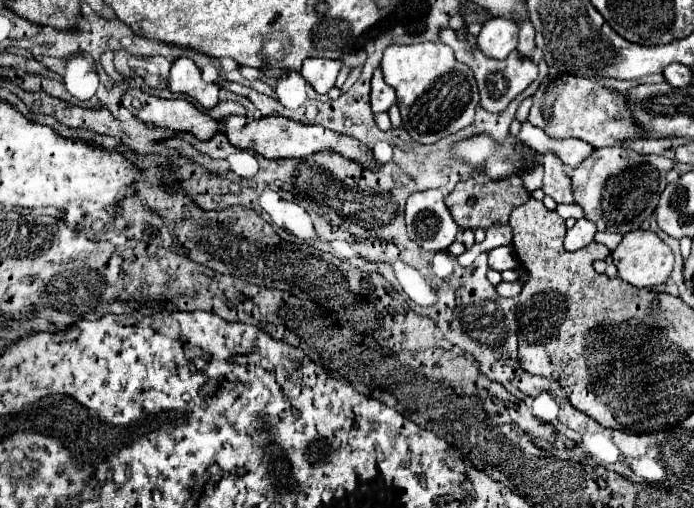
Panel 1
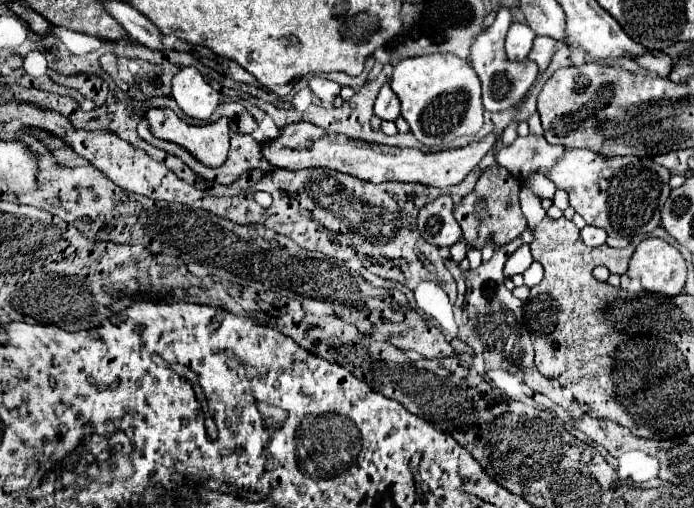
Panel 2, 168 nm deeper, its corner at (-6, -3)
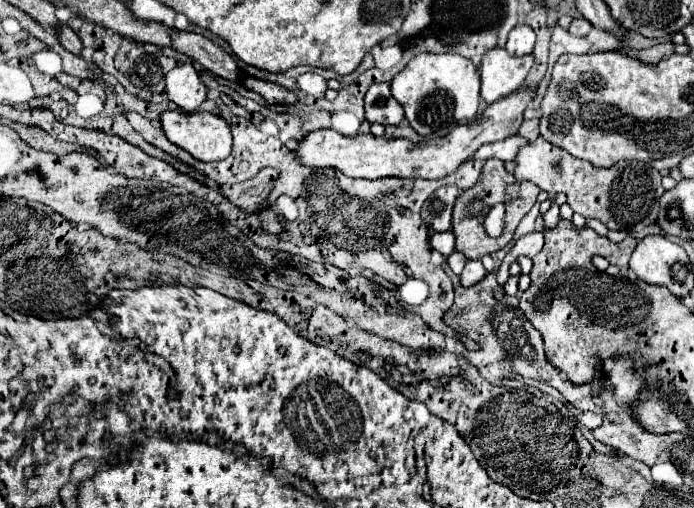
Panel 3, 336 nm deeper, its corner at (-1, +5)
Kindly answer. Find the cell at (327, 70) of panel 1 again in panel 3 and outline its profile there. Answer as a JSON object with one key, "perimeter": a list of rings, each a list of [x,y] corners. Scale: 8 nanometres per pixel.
{"perimeter":[[[313,72],[301,74],[297,78],[297,84],[301,86],[301,90],[305,90],[307,94],[311,94],[315,98],[323,98],[325,90],[327,90],[327,80],[323,76],[319,76],[319,74],[313,74]]]}

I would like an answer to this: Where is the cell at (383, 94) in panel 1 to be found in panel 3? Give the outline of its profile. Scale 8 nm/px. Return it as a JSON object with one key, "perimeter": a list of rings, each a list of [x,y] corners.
{"perimeter":[[[373,84],[365,94],[365,118],[369,122],[379,124],[401,124],[403,120],[403,108],[399,102],[391,96],[389,84]]]}

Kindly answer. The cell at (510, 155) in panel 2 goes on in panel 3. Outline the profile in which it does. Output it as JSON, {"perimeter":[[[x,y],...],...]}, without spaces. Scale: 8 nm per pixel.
{"perimeter":[[[513,134],[501,142],[493,142],[493,144],[483,144],[473,158],[479,158],[479,160],[489,160],[489,158],[499,158],[503,162],[513,162],[519,154],[519,150],[523,146],[527,146],[529,142],[519,136],[519,134]]]}

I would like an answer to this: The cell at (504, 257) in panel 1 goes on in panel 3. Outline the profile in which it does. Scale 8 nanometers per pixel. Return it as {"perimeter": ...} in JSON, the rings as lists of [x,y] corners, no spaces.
{"perimeter":[[[531,232],[531,234],[521,236],[521,238],[515,242],[515,246],[511,248],[511,252],[503,258],[501,266],[499,266],[499,272],[497,272],[499,284],[505,284],[505,282],[507,282],[507,278],[509,278],[509,268],[511,268],[513,262],[517,262],[521,256],[533,258],[541,248],[543,248],[543,234],[541,234],[541,232]]]}

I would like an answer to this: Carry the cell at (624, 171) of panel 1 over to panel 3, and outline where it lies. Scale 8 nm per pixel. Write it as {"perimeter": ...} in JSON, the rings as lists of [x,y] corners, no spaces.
{"perimeter":[[[541,136],[523,148],[515,162],[515,178],[519,182],[529,180],[549,194],[567,194],[567,204],[573,212],[579,212],[585,218],[597,218],[609,230],[639,232],[657,220],[659,198],[665,190],[661,186],[661,174],[651,162],[625,160],[611,168],[597,168],[591,162],[573,158],[569,152],[549,144]]]}

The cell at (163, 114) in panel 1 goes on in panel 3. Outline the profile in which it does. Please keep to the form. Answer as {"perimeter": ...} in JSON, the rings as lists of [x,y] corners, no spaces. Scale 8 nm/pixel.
{"perimeter":[[[167,110],[167,112],[161,112],[159,120],[161,120],[161,128],[167,140],[181,146],[183,150],[187,150],[193,158],[201,162],[217,162],[217,160],[227,158],[231,152],[231,128],[221,116],[213,116],[205,112],[185,114],[179,110]]]}

